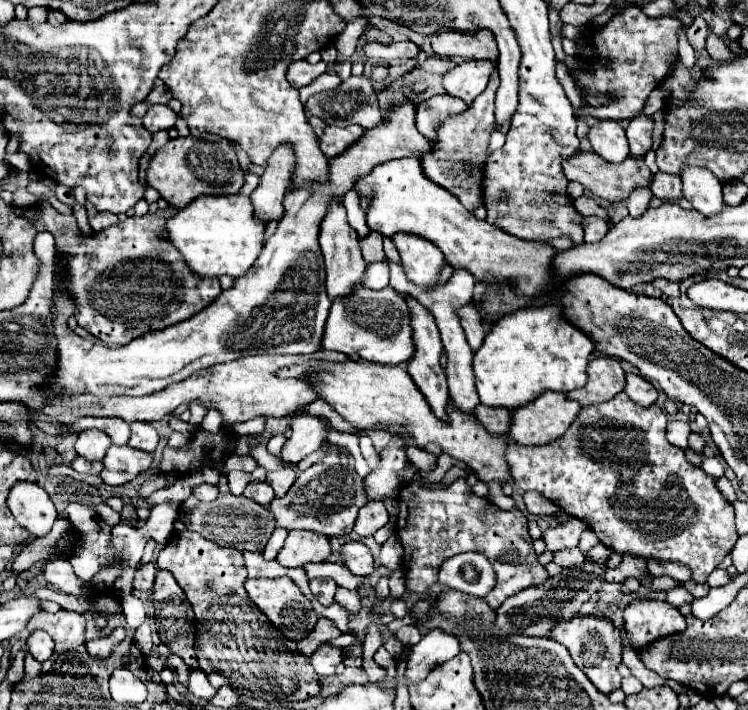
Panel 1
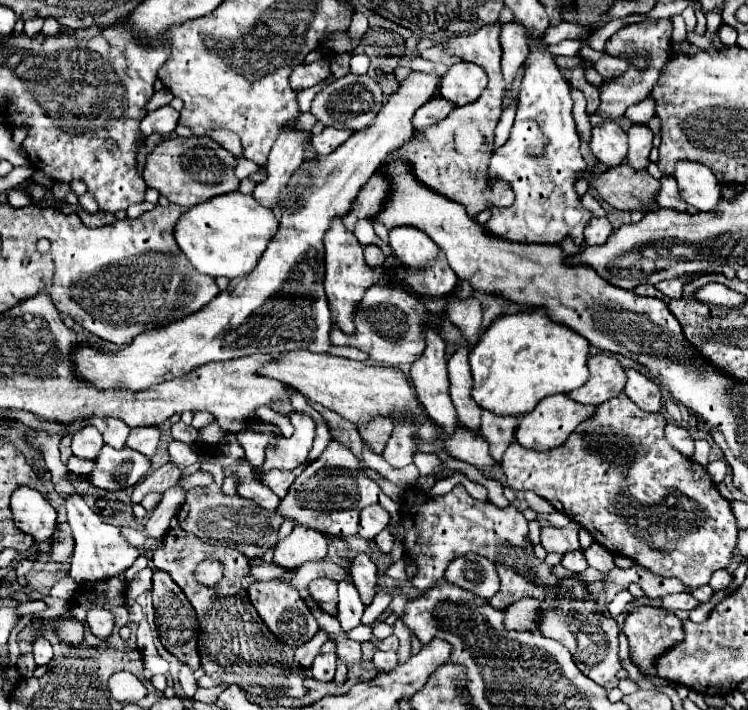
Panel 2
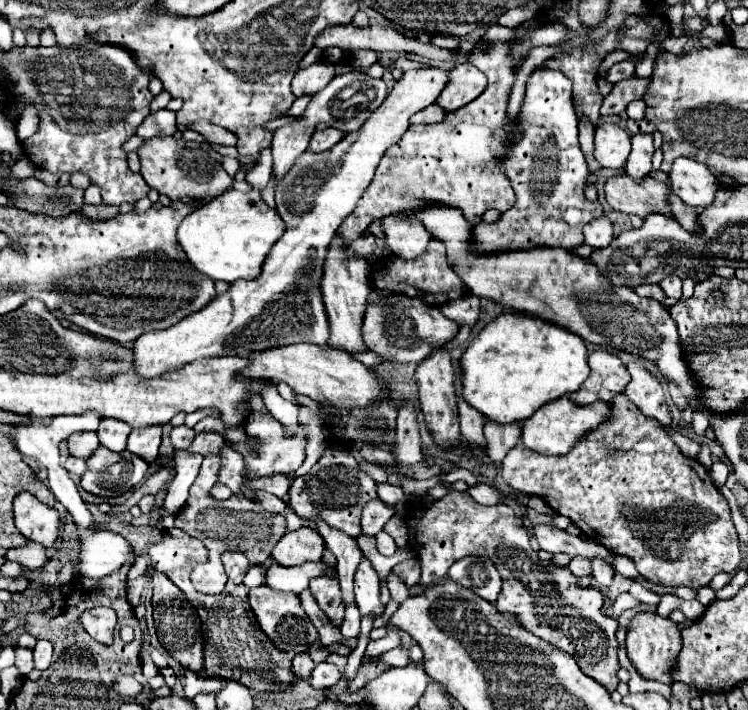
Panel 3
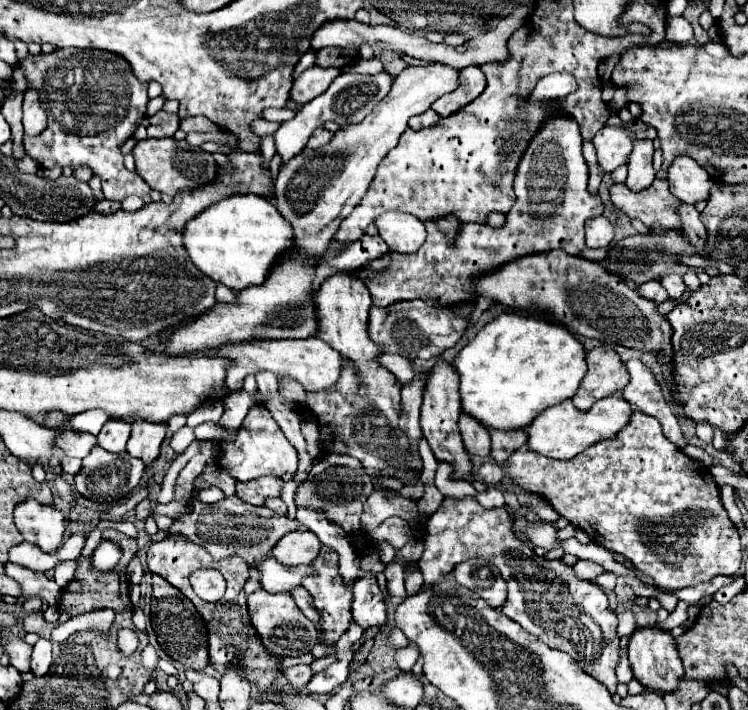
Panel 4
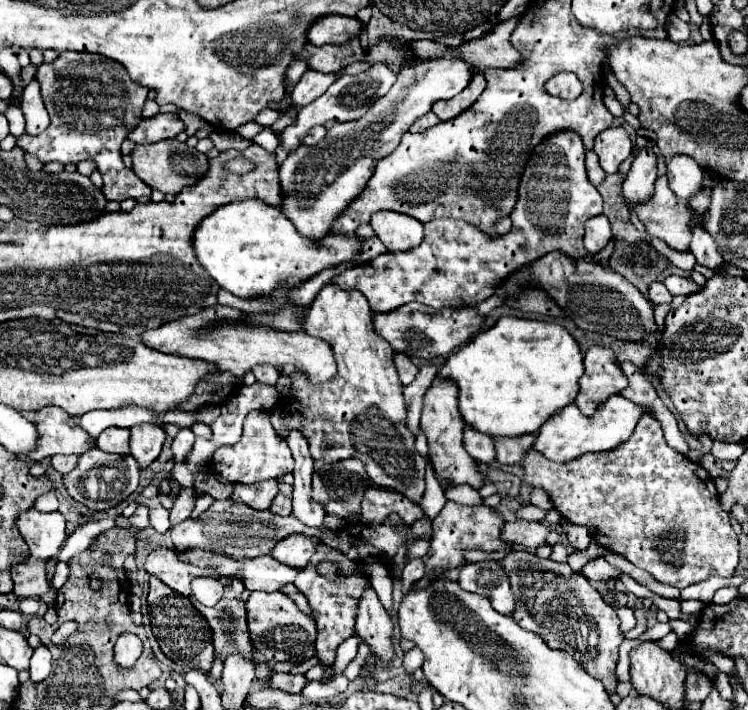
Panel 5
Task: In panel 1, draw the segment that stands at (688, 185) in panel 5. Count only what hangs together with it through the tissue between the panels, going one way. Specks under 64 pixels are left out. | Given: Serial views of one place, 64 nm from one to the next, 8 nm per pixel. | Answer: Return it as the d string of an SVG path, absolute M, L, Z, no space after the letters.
M684 166L680 170L682 194L702 214L716 214L726 204L722 198L722 184L718 178L700 166Z

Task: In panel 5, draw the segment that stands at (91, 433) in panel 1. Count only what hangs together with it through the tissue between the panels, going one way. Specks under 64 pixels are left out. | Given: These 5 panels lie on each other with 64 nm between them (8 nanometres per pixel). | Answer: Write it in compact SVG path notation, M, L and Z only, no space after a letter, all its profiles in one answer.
M48 406L36 412L34 418L36 432L40 434L36 450L30 450L26 458L30 462L42 462L54 454L82 454L90 446L94 446L92 438L84 434L84 430L76 424L70 424L70 416L56 408Z

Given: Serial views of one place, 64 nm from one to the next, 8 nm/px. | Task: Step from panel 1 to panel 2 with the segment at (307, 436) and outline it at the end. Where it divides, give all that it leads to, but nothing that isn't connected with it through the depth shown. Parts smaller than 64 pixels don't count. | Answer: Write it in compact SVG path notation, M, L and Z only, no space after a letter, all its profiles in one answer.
M292 414L294 434L290 438L272 436L266 446L266 460L262 468L254 468L254 474L264 474L268 470L294 470L304 464L314 440L314 422L308 414Z

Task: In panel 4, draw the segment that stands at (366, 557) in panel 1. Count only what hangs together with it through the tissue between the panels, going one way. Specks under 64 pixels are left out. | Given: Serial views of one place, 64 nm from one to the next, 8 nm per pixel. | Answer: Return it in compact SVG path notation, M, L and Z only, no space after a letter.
M366 572L364 578L358 578L354 582L352 614L354 614L356 624L362 630L368 630L368 628L374 628L374 626L378 630L382 630L388 622L384 596L380 592L380 586L378 586L376 578L370 572Z

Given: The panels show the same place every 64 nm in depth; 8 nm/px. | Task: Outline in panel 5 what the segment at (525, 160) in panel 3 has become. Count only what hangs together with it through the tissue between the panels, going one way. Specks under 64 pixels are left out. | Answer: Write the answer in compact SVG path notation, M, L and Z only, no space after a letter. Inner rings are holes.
M560 72L546 82L546 90L550 94L574 94L574 90L582 90L582 82L574 74ZM558 132L550 138L546 138L532 154L522 180L520 180L520 190L518 190L518 202L514 212L510 214L512 218L512 232L497 236L491 239L484 232L480 232L476 226L464 224L454 218L434 218L428 224L424 224L424 238L422 244L404 250L404 252L386 252L370 262L364 262L360 266L354 266L352 270L348 268L346 272L336 274L330 284L336 284L342 290L358 290L366 296L370 310L374 314L396 310L408 302L420 302L430 308L464 308L464 306L474 306L494 294L498 294L500 282L512 274L512 270L518 270L520 266L528 266L528 262L542 258L548 252L562 252L568 254L570 258L584 258L586 250L582 244L584 238L584 222L592 216L602 214L602 196L598 190L590 184L584 168L584 144L582 138L576 132ZM528 202L562 202L562 208L548 208L548 212L538 212L538 222L528 220Z

